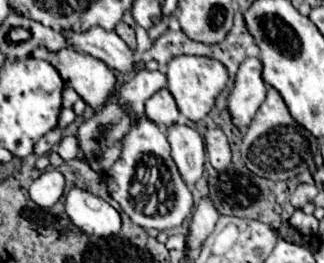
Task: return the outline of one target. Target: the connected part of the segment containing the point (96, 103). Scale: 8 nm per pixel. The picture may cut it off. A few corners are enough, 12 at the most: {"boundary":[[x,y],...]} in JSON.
{"boundary":[[36,49],[92,109],[114,99],[108,65],[74,49]]}

